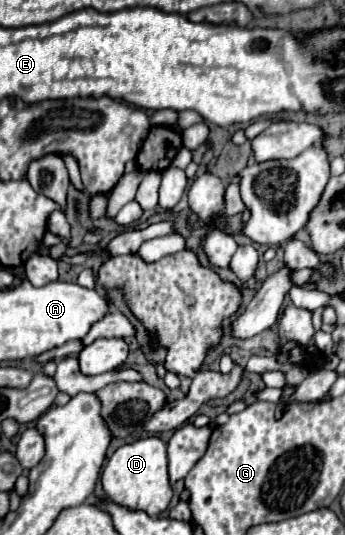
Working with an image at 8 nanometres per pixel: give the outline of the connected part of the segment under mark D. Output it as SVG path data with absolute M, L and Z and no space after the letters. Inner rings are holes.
M146 437L122 445L114 451L102 471L102 487L108 499L112 499L116 505L128 507L132 511L146 511L150 517L158 517L164 509L168 509L172 499L166 445L158 437Z

